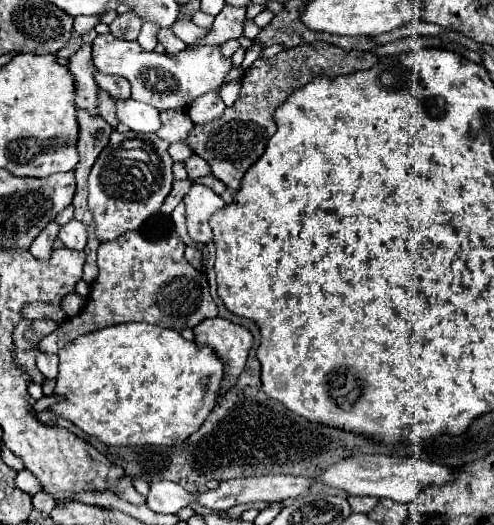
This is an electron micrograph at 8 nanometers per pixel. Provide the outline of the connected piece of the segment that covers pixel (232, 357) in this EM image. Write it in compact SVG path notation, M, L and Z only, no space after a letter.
M220 317L204 319L192 331L198 347L210 347L224 361L224 377L218 391L218 399L222 399L222 395L234 387L244 369L248 349L252 347L252 335L248 329Z

